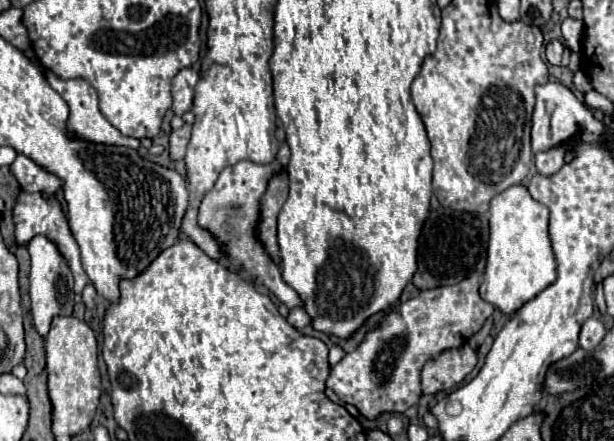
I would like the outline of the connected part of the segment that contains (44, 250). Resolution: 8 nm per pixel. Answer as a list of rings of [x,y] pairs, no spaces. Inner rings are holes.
[[[35,235],[29,241],[29,255],[31,255],[31,307],[33,307],[33,321],[39,335],[47,335],[49,323],[57,315],[71,315],[73,313],[73,275],[67,265],[67,259],[61,255],[59,247],[45,235]]]

